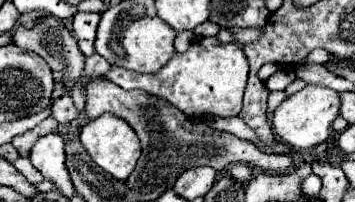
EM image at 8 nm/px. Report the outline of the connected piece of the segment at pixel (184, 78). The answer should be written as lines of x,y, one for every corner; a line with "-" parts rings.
204,37
204,39
194,41
188,51
174,53
174,57
158,73
146,75
146,73
128,71
124,67
110,67
110,71
104,73
104,79
112,81
118,87
128,89
128,91
130,89
144,89
160,99
166,99
168,103
178,107
188,117
206,117
206,115
236,117
242,109
242,97
244,97
244,89
246,89
246,81
248,81
248,61
246,61
246,55
244,55
240,43
226,43
224,45
224,43
216,41
216,37

